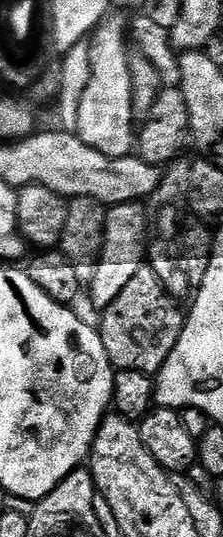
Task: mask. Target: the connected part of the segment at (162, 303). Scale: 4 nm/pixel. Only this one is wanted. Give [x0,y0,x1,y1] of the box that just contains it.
[97,266,185,376]

